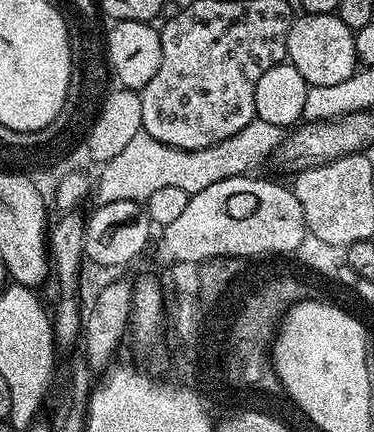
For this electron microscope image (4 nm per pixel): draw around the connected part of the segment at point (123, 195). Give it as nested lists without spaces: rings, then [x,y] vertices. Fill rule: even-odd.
[[[258,118],[251,120],[245,130],[237,130],[237,134],[225,138],[225,142],[217,142],[201,150],[174,148],[165,142],[157,142],[157,138],[142,131],[121,149],[117,158],[98,169],[97,187],[93,196],[96,196],[99,204],[108,204],[122,200],[145,202],[149,194],[164,186],[181,186],[181,190],[189,194],[200,192],[205,190],[205,186],[213,186],[213,182],[221,182],[225,178],[242,176],[255,170],[258,164],[265,163],[270,156],[272,159],[278,153],[284,139],[284,129]]]

